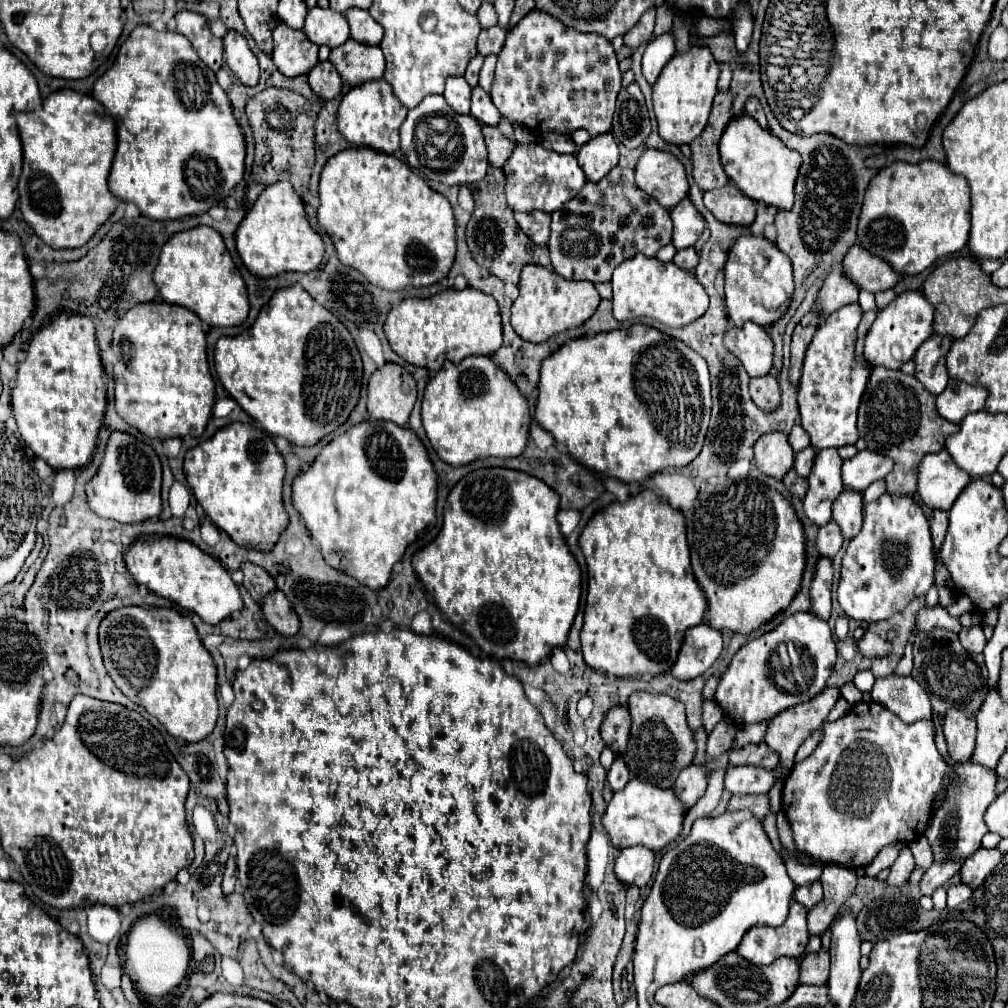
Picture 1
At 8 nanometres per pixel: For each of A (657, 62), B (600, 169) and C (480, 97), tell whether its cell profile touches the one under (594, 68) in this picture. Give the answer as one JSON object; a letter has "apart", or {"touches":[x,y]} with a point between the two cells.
{"A":"apart","B":{"touches":[600,134]},"C":{"touches":[494,104]}}

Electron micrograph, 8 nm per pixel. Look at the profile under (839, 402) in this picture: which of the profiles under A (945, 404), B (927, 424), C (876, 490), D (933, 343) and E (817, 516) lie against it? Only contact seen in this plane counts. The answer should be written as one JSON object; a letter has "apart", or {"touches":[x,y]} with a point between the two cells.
{"A":"apart","B":{"touches":[860,401]},"C":"apart","D":"apart","E":{"touches":[827,448]}}

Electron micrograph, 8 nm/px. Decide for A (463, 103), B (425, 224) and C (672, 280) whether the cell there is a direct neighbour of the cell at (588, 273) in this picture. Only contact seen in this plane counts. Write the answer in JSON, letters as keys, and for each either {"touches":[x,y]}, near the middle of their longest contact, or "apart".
{"A":"apart","B":"apart","C":{"touches":[629,258]}}

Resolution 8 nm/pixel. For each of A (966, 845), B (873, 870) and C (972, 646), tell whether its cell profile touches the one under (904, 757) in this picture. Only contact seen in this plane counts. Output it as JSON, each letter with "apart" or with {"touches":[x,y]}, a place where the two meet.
{"A":{"touches":[928,823]},"B":{"touches":[883,848]},"C":"apart"}

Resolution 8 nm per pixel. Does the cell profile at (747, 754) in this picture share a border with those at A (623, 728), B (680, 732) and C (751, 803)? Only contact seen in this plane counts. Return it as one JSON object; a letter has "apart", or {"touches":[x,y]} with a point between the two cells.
{"A":"apart","B":"apart","C":"apart"}

